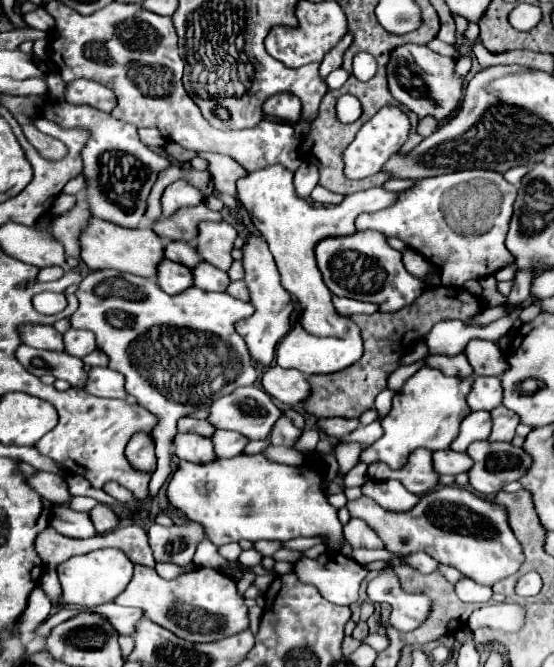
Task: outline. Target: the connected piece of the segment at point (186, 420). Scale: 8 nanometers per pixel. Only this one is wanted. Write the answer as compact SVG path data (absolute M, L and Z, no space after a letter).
M182 417L178 421L178 431L190 431L190 433L200 433L204 437L210 437L214 427L208 421L202 419L194 419L194 417Z

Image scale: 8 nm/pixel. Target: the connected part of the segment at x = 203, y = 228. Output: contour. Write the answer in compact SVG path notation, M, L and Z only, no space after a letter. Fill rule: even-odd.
M204 221L198 225L196 251L206 263L222 271L228 271L228 267L232 265L230 251L236 235L236 227L226 221Z

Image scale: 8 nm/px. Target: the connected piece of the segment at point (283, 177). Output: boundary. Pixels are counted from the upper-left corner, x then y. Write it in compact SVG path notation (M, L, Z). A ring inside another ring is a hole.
M268 165L264 169L252 171L238 179L238 199L244 209L250 213L252 223L266 239L270 253L274 255L282 287L288 289L292 297L304 309L300 317L300 325L304 331L296 327L280 341L276 349L276 363L286 369L298 369L304 375L314 373L336 373L362 357L362 337L360 329L348 319L336 313L330 301L330 291L324 287L320 269L316 267L314 249L322 239L328 237L346 237L354 235L354 219L360 213L370 213L384 209L394 203L398 193L388 193L382 187L374 187L368 191L346 195L342 203L330 207L312 207L308 201L300 199L292 185L292 173L280 165Z

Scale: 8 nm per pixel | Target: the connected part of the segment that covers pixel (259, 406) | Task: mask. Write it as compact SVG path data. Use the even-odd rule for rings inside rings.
M240 387L236 391L232 391L230 395L220 397L216 403L212 403L210 407L210 417L208 421L216 427L216 429L228 429L228 431L236 431L248 439L268 439L272 427L276 425L276 421L280 419L282 411L276 407L276 403L272 401L272 397L256 387Z

